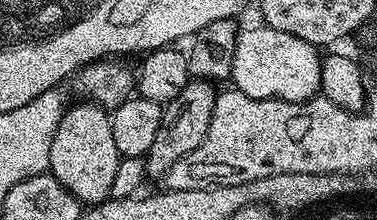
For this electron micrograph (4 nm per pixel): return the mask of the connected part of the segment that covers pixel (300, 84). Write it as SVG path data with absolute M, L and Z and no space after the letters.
M266 26L240 31L233 50L233 70L230 83L234 91L258 100L288 100L303 103L319 92L321 82L321 52L305 38L293 38L281 30Z

